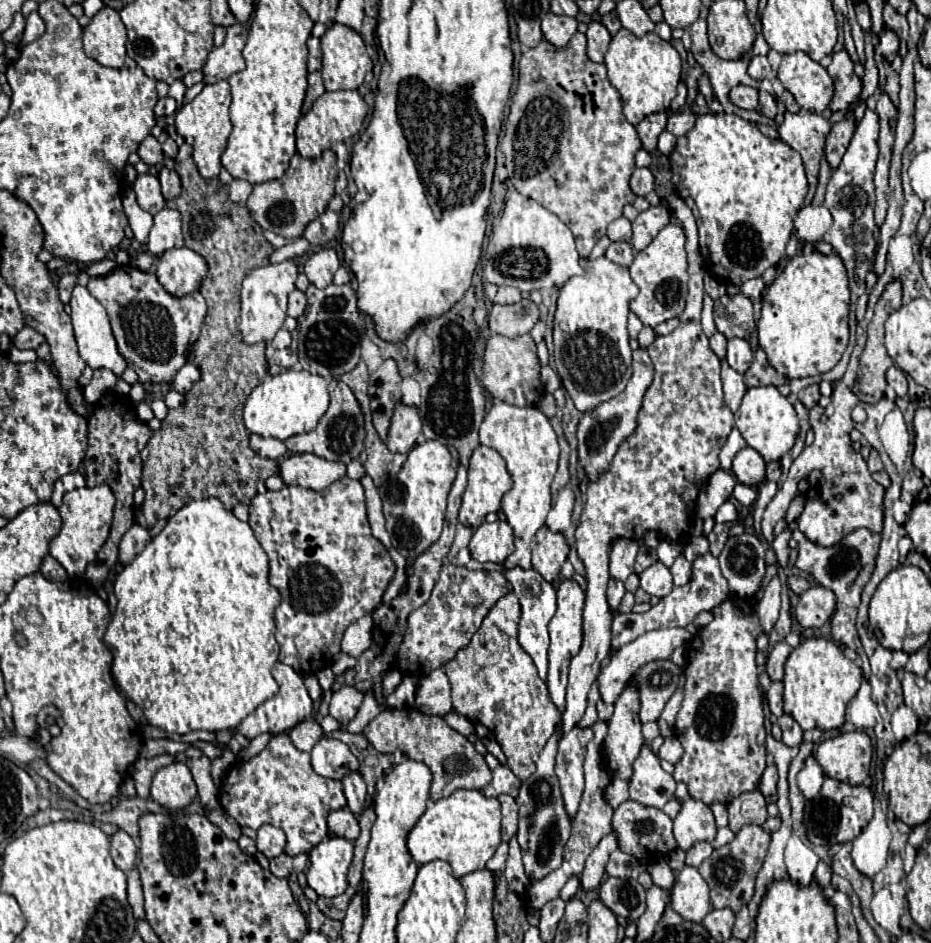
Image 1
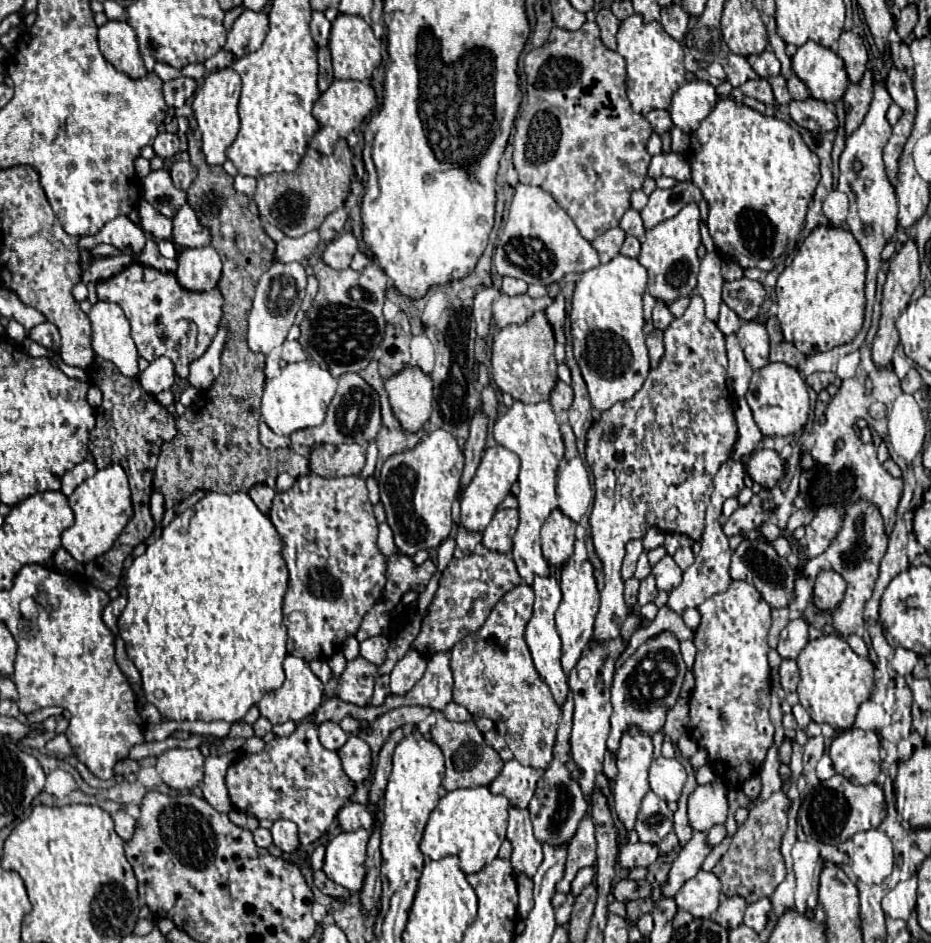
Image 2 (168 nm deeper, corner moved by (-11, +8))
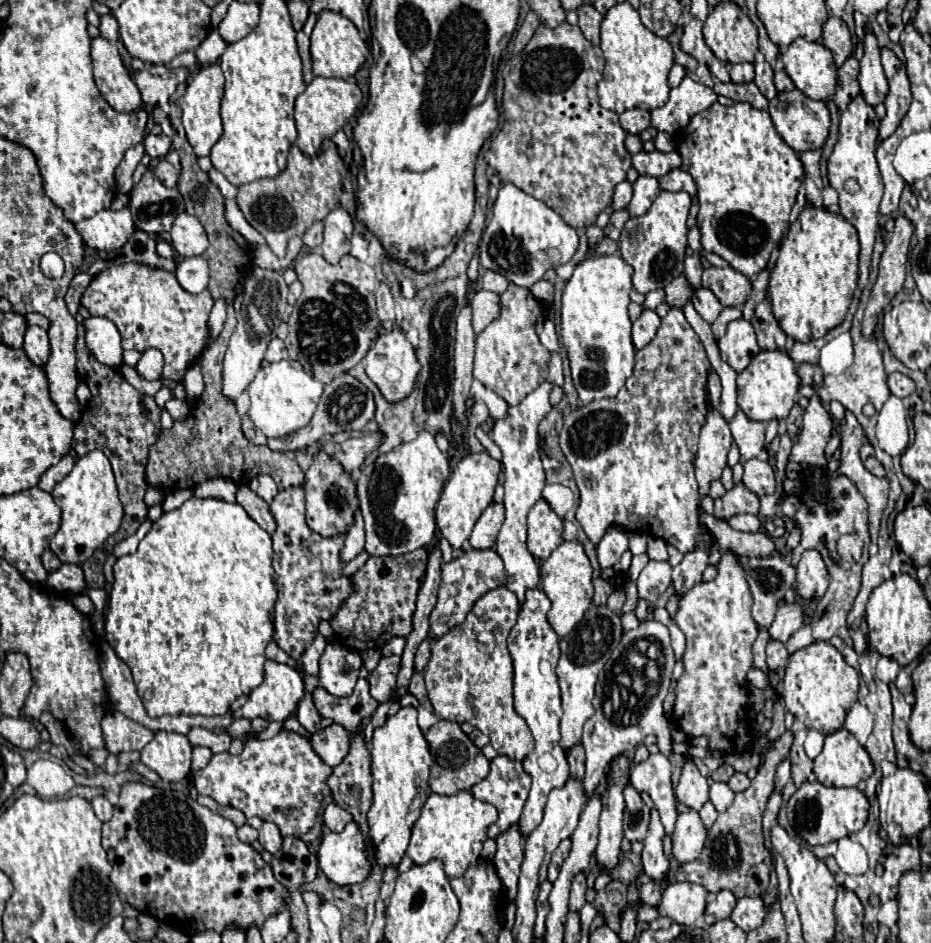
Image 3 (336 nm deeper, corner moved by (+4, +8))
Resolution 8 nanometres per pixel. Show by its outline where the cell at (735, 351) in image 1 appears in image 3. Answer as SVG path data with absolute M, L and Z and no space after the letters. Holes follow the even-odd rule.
M744 318L732 320L728 324L724 338L718 340L718 348L722 360L728 362L736 372L742 372L752 362L752 358L760 352L754 328Z

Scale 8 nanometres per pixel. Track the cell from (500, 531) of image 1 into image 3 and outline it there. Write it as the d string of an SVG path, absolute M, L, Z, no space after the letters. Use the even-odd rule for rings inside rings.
M492 502L482 512L482 516L478 518L478 522L474 526L474 532L470 536L472 548L480 548L480 550L492 548L496 544L496 536L500 532L502 522L504 522L504 504Z

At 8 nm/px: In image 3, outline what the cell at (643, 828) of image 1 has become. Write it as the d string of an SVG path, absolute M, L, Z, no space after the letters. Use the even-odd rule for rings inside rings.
M628 784L624 788L624 836L630 842L636 840L644 840L644 834L648 830L648 820L650 820L650 810L648 806L642 802L640 794L636 792L636 788L632 784Z

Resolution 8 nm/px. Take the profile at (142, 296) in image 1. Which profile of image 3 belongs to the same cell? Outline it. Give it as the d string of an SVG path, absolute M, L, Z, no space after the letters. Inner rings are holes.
M138 262L112 264L98 274L82 296L82 306L90 316L104 316L120 332L124 350L144 352L158 348L164 354L164 378L180 380L184 372L200 358L210 338L208 316L214 306L214 298L208 290L200 294L186 292L174 274L156 270L152 266L140 266Z

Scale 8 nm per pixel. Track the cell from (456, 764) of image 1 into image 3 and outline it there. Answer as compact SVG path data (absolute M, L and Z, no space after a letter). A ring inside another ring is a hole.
M440 720L426 732L426 740L430 744L430 754L434 758L432 772L430 772L430 788L436 794L456 794L460 790L470 790L474 784L488 776L488 758L482 750L462 732L456 722Z

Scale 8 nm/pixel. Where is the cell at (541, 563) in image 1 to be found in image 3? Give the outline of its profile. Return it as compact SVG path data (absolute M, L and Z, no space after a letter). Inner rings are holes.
M538 500L528 512L528 550L534 558L546 560L554 548L564 542L562 518L548 506L548 502Z

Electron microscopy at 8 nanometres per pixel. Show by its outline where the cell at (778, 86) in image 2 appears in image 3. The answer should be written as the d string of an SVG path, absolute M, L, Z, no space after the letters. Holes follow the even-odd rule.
M754 62L754 68L756 68L756 78L754 78L754 84L760 88L760 92L772 100L778 92L774 88L774 80L772 80L772 66L768 62Z

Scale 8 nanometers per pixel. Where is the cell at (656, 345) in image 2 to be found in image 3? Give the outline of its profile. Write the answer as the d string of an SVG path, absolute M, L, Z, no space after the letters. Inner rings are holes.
M642 310L640 318L632 324L632 340L636 348L646 346L654 336L656 330L660 328L660 318L654 310Z

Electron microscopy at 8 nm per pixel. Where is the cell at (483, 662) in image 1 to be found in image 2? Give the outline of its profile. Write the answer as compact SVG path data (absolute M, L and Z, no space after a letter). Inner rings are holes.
M523 582L495 604L489 618L475 634L469 634L453 646L453 702L465 706L475 718L491 718L495 729L507 740L507 748L511 748L517 762L545 770L551 762L561 706L555 706L551 690L547 690L543 678L535 674L535 664L527 650L525 626L531 614L533 590Z

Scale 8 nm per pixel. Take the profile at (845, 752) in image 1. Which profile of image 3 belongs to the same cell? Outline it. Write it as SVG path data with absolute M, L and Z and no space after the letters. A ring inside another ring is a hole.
M840 728L826 736L822 752L814 758L814 774L824 786L856 786L874 774L874 764L864 746Z

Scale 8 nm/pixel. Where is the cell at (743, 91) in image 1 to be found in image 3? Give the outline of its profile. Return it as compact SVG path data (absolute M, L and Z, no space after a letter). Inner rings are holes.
M716 82L712 90L716 94L720 94L720 96L732 98L734 102L748 102L754 108L760 110L768 110L769 107L769 101L762 96L762 92L758 90L758 86L754 82L748 82L748 84L734 84L734 82L724 84L724 82Z

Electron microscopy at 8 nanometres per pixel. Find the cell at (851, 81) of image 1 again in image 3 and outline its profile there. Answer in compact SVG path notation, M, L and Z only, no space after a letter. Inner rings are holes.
M830 16L824 24L824 36L822 44L832 50L836 66L842 66L844 60L852 54L852 40L850 40L850 30L842 18Z

